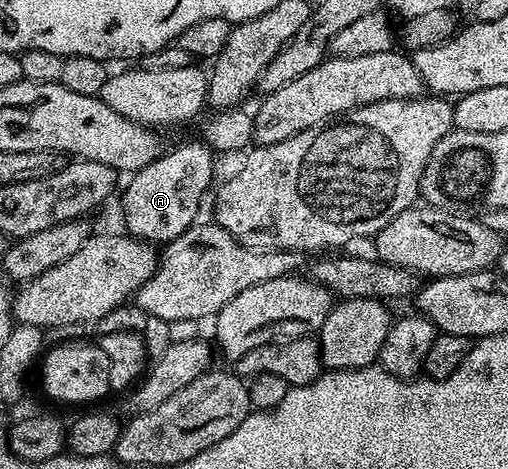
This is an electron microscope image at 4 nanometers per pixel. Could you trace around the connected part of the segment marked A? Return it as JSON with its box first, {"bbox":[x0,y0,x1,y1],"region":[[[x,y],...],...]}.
{"bbox":[123,141,215,245],"region":[[[202,141],[183,143],[176,151],[168,150],[157,161],[145,165],[145,169],[134,172],[127,183],[127,192],[123,195],[123,219],[127,222],[126,234],[142,239],[152,245],[166,245],[178,235],[185,233],[191,224],[200,218],[199,206],[203,203],[203,194],[210,192],[211,174],[215,171],[215,159],[210,147]]]}

